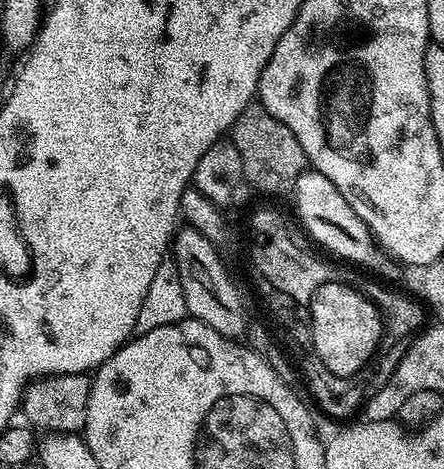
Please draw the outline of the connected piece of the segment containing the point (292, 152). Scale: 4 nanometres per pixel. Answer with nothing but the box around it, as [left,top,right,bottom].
[228,104,308,194]

